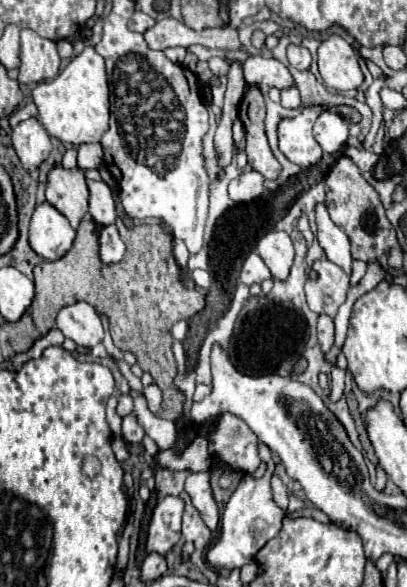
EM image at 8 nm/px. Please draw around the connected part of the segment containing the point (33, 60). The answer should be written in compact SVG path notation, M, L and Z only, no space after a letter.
M24 28L20 38L20 84L42 82L56 78L60 70L60 56L52 40L40 38L34 30Z

